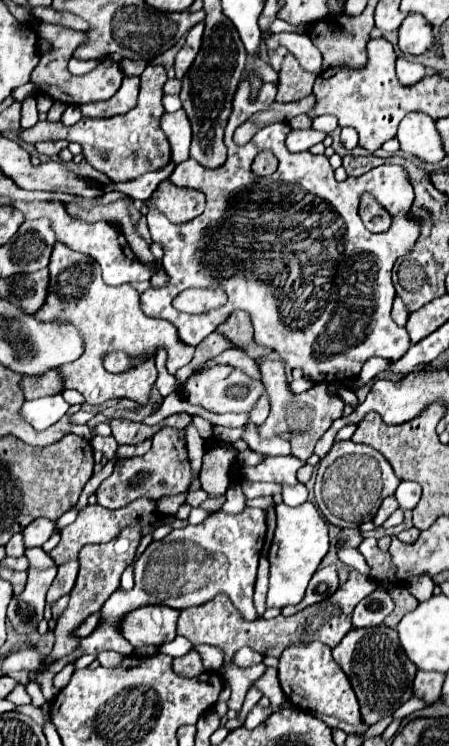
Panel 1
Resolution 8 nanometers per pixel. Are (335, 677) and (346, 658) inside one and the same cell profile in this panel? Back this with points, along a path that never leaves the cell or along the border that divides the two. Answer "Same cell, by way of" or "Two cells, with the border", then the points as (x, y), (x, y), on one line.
Two cells, with the border (332, 649), (335, 662), (345, 672), (357, 695), (364, 723)

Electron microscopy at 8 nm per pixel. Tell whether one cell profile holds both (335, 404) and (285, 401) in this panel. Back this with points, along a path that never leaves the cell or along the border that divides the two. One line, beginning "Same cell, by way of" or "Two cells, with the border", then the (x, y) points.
Same cell, by way of (310, 413)

